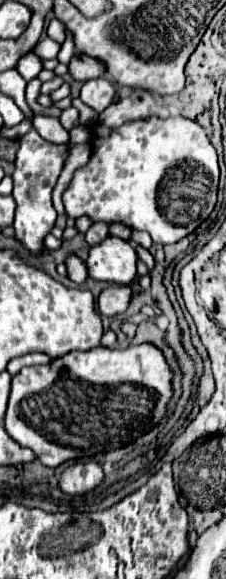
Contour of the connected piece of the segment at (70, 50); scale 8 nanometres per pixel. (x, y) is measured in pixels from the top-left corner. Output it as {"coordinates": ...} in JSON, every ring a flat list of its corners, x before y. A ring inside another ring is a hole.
{"coordinates":[[67,35,65,43,61,45,61,51,59,51,59,55,57,55,57,61,59,61,59,63,69,63,69,59,73,57,73,53,75,53,75,45,73,45,71,35]]}

